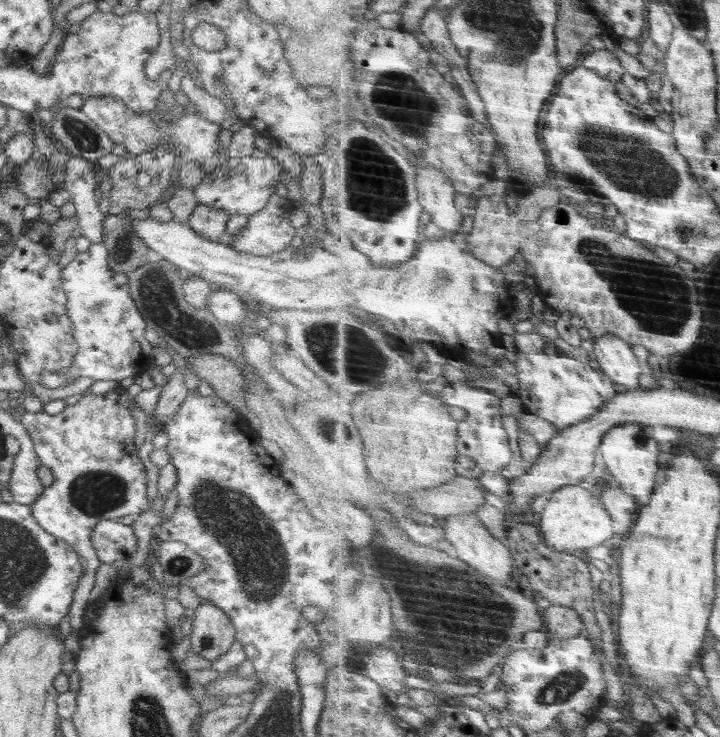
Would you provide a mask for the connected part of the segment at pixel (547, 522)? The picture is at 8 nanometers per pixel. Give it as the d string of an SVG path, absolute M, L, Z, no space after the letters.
M578 485L562 487L553 493L542 512L540 529L548 546L572 554L596 548L601 544L609 545L609 540L619 531L613 515L605 509L605 503L597 491L587 491Z

